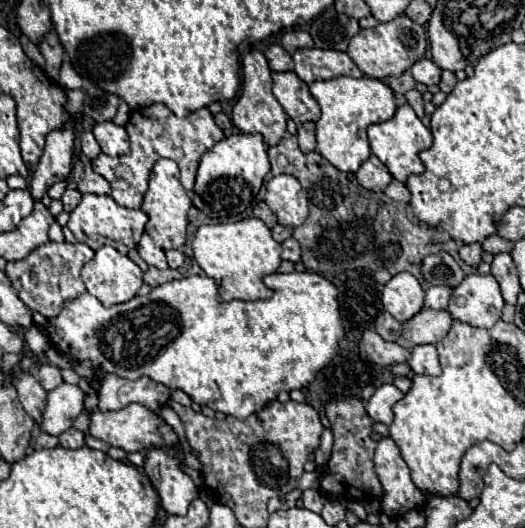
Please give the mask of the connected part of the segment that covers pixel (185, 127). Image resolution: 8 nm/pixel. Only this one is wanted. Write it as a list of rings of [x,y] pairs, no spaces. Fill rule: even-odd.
[[[152,104],[146,108],[134,110],[126,122],[126,130],[130,134],[130,154],[120,156],[120,158],[110,158],[106,154],[100,154],[92,160],[92,168],[110,182],[112,186],[110,196],[120,206],[126,206],[126,208],[140,208],[142,198],[148,190],[150,170],[160,158],[174,160],[180,166],[182,186],[186,190],[192,190],[200,156],[224,138],[222,130],[214,124],[214,118],[208,112],[208,108],[200,108],[198,112],[192,112],[190,116],[178,118],[164,104]]]

